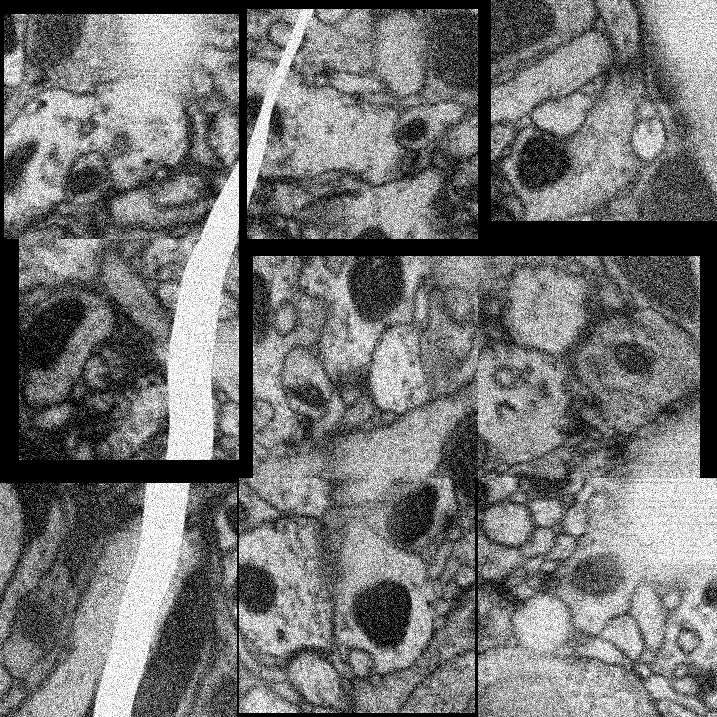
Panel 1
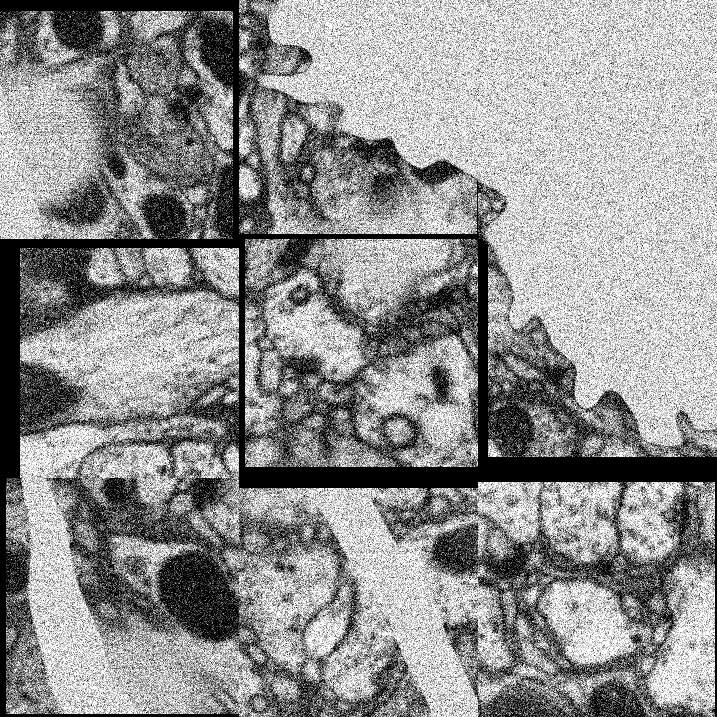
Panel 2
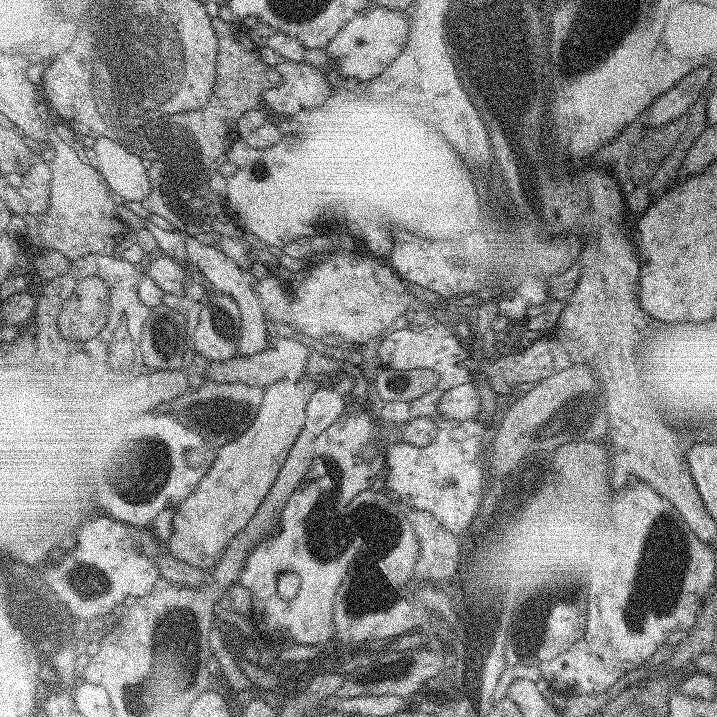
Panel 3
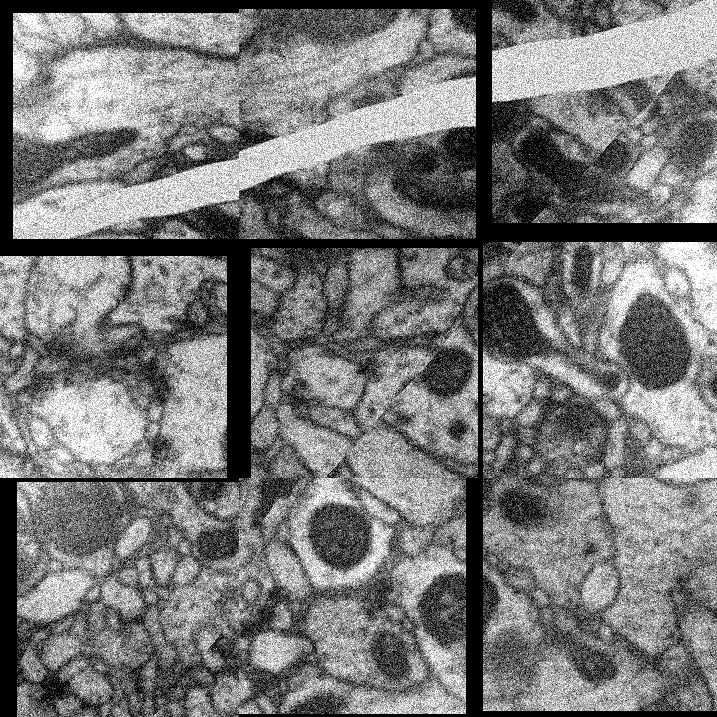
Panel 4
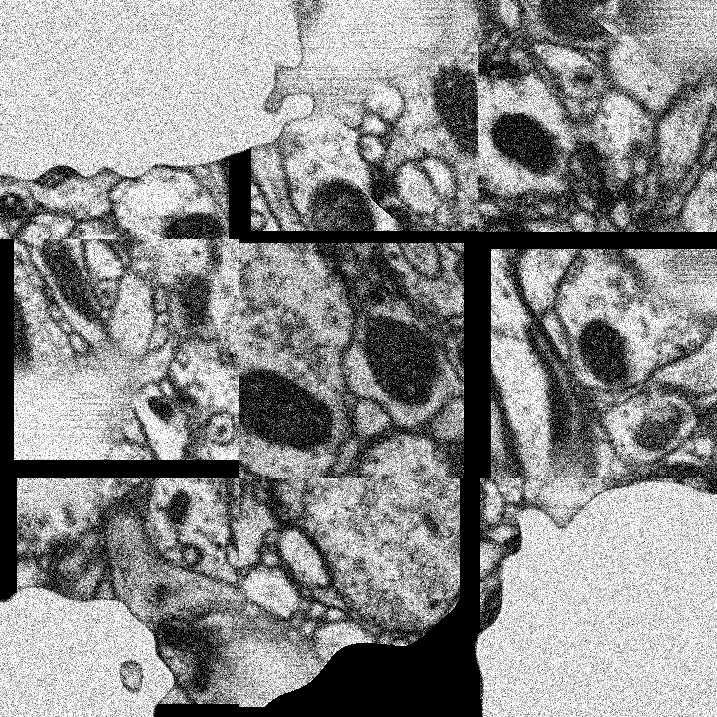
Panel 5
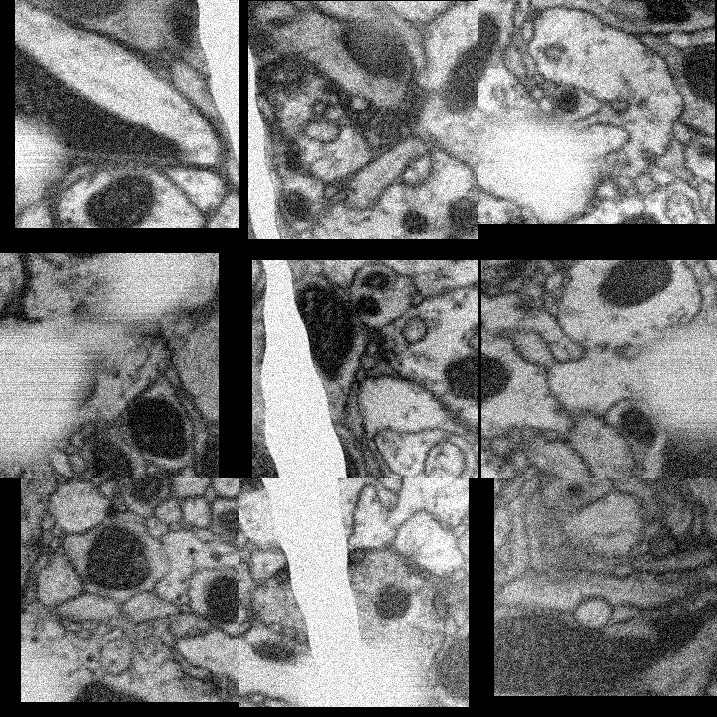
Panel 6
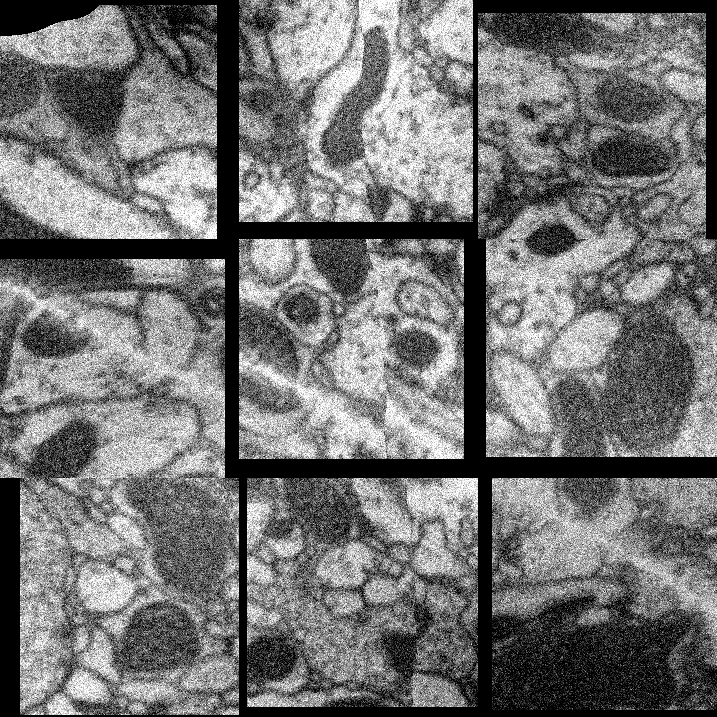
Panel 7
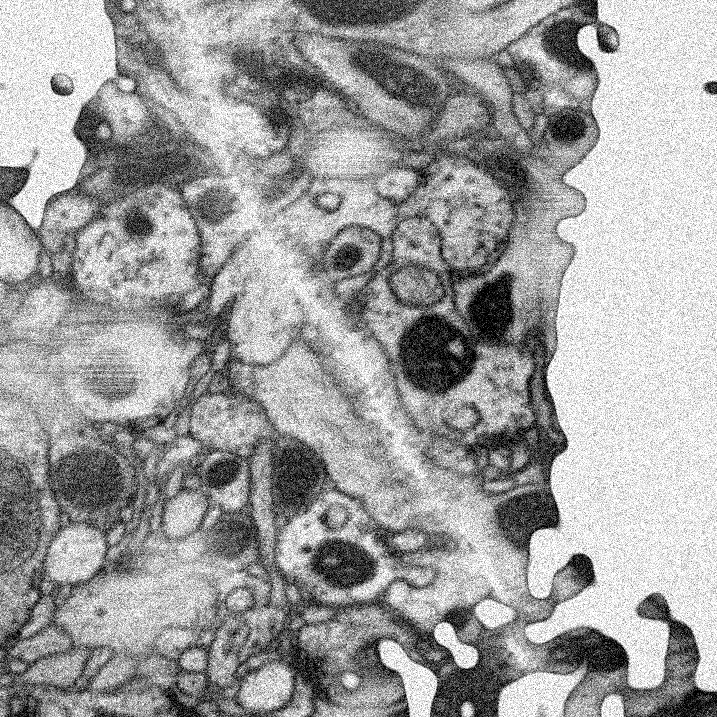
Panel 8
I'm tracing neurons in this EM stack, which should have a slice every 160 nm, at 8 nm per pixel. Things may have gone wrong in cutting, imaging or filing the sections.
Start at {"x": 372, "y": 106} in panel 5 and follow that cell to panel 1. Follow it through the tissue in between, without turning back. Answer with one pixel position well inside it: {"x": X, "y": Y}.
{"x": 545, "y": 309}

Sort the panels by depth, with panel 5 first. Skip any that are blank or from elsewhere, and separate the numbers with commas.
5, 7, 6, 1, 8, 3, 4, 2

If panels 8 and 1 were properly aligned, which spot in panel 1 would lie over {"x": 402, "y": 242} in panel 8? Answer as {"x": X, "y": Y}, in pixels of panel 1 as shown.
{"x": 292, "y": 330}

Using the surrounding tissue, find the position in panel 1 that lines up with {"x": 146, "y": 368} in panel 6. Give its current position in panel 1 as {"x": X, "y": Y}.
{"x": 364, "y": 532}

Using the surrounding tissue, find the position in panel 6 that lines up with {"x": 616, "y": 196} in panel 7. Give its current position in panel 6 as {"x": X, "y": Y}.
{"x": 700, "y": 182}

